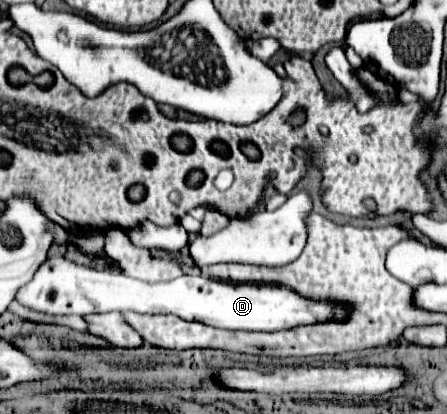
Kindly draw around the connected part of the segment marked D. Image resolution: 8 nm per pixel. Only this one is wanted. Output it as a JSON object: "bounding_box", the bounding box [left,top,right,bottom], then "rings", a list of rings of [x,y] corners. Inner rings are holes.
{"bounding_box":[16,256,350,332],"rings":[[[64,256],[46,258],[34,278],[18,288],[16,298],[22,306],[34,312],[46,314],[100,314],[100,312],[138,312],[138,314],[174,314],[184,320],[202,322],[214,328],[228,330],[258,330],[278,332],[290,330],[302,324],[314,322],[346,322],[350,306],[346,302],[312,300],[304,296],[292,296],[294,290],[266,288],[266,284],[226,284],[202,276],[180,276],[170,282],[148,284],[122,276],[120,272],[96,270],[76,264]],[[298,310],[306,310],[306,318],[300,318]]]}

